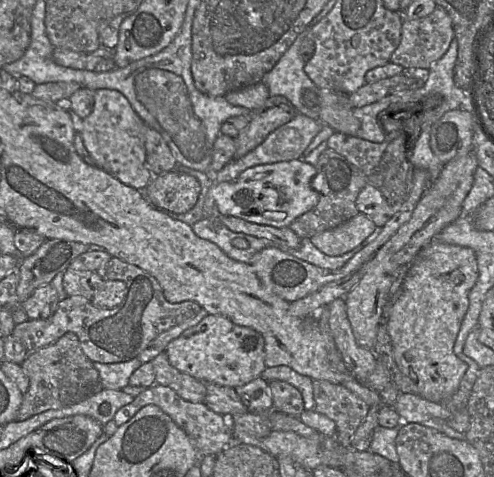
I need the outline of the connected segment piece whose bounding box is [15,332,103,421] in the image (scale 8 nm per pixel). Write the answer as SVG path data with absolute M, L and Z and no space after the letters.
M67 332L52 345L30 352L22 362L21 367L29 378L29 388L23 395L23 401L15 421L23 421L47 410L61 409L79 403L103 389L101 388L99 372L95 369L93 362L84 354L77 336L72 332Z

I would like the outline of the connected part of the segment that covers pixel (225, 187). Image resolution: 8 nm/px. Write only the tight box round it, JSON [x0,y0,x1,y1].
[207,159,319,228]

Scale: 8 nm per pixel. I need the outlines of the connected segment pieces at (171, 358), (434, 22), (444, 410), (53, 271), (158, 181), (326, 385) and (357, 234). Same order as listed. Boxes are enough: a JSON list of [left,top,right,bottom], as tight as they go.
[[164,314,266,389],[390,6,455,69],[393,392,465,439],[16,239,90,304],[146,171,200,214],[312,380,370,446],[311,213,376,256]]

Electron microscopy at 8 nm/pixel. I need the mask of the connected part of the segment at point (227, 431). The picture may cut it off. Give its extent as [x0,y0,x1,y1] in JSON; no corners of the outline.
[113,384,234,460]

